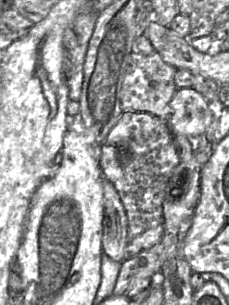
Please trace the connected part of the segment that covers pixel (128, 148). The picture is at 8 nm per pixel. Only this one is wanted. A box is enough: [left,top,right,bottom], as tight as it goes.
[99,112,180,258]

